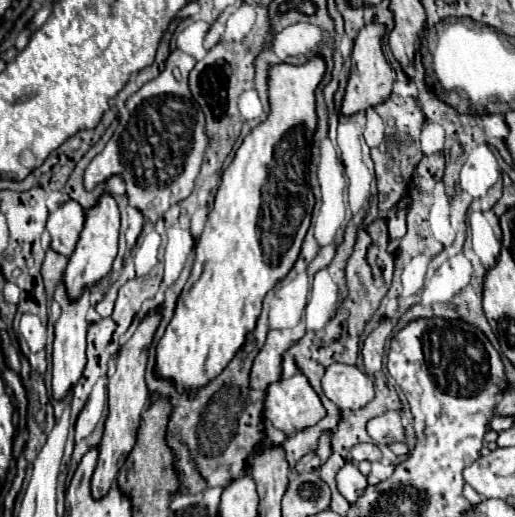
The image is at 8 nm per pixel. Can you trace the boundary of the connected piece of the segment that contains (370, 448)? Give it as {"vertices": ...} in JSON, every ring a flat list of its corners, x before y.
{"vertices":[[357,444,355,448,351,448,351,460,353,462,361,462,361,460,375,462,379,458,381,458,381,450,375,444]]}

